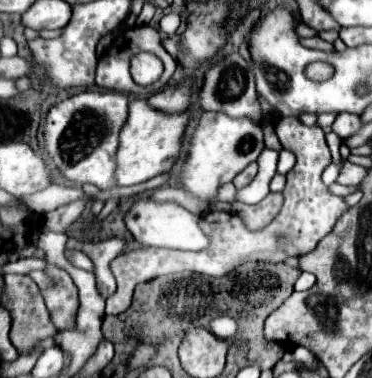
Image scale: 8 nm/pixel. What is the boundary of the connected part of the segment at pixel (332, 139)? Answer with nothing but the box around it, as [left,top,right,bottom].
[325,131,342,163]

